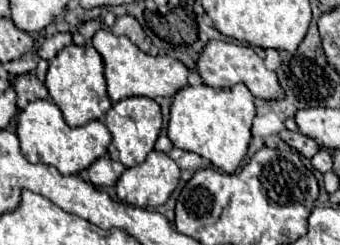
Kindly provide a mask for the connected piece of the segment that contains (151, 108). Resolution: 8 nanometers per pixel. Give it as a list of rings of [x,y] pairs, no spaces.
[[[133,96],[133,98],[123,98],[119,102],[113,102],[109,112],[105,114],[105,126],[111,132],[111,144],[109,144],[109,154],[113,160],[121,162],[123,166],[131,168],[141,164],[147,154],[153,150],[153,144],[161,132],[161,108],[155,100],[143,98],[143,96]]]

